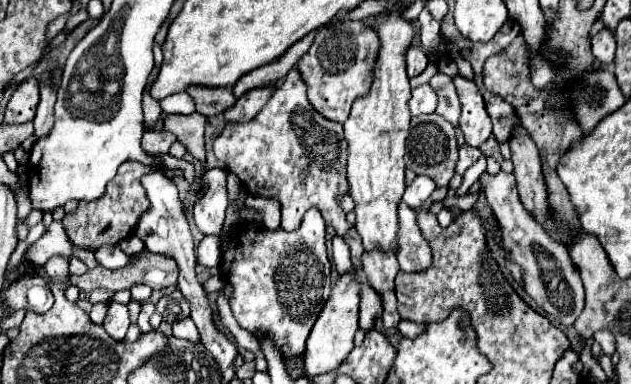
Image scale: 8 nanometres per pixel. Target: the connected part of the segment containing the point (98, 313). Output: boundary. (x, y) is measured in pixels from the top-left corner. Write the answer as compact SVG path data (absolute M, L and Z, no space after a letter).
M98 302L92 306L92 312L90 312L90 320L96 322L96 324L102 324L104 318L106 318L106 312L108 312L108 304L106 302Z

